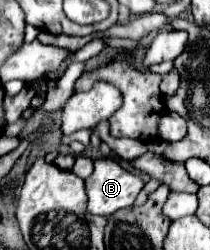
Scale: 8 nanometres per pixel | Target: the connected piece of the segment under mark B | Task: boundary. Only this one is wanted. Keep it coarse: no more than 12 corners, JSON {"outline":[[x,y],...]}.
{"outline":[[106,157],[86,179],[88,211],[112,215],[134,203],[144,181]]}

